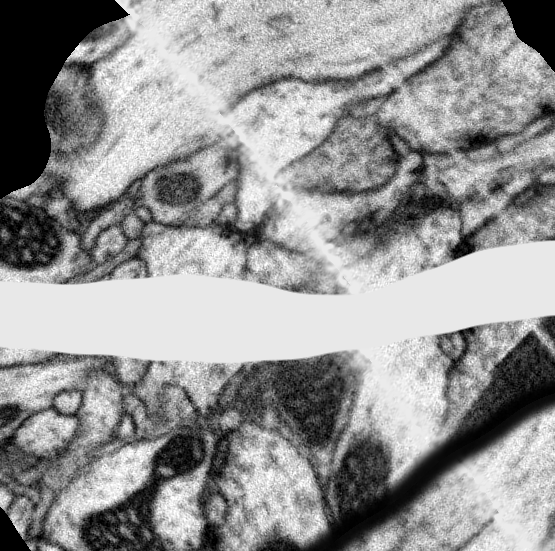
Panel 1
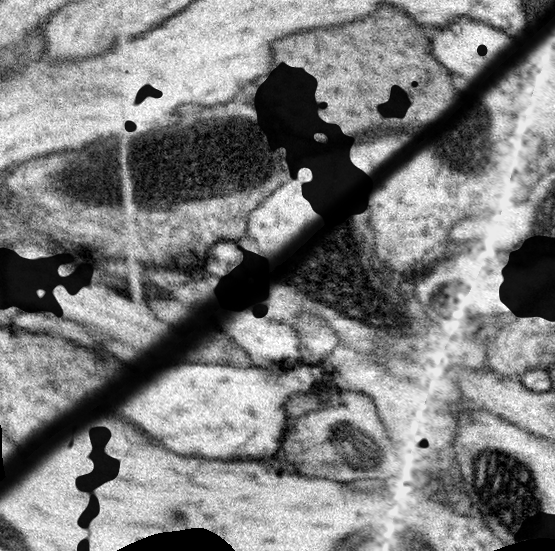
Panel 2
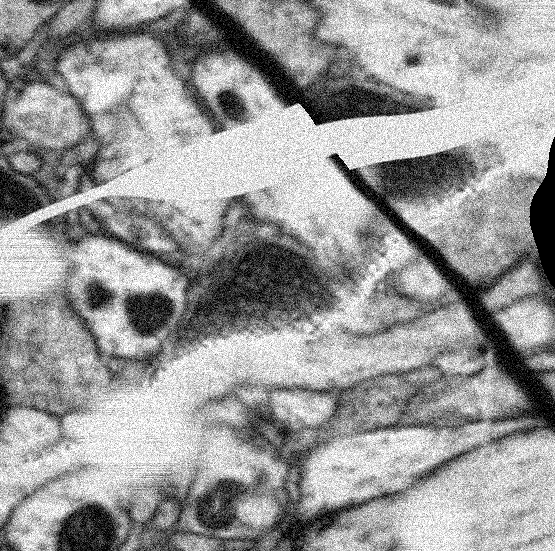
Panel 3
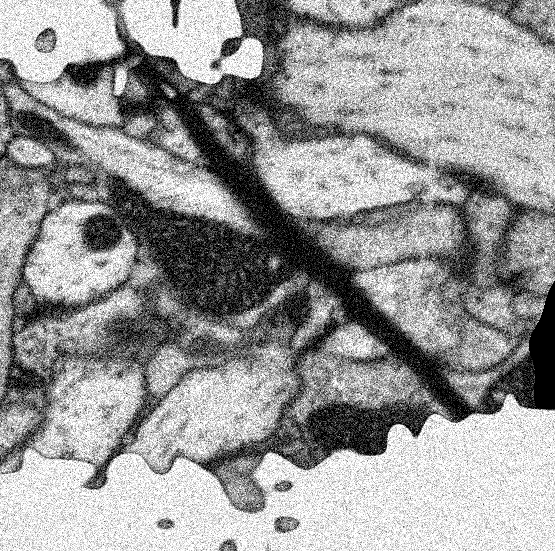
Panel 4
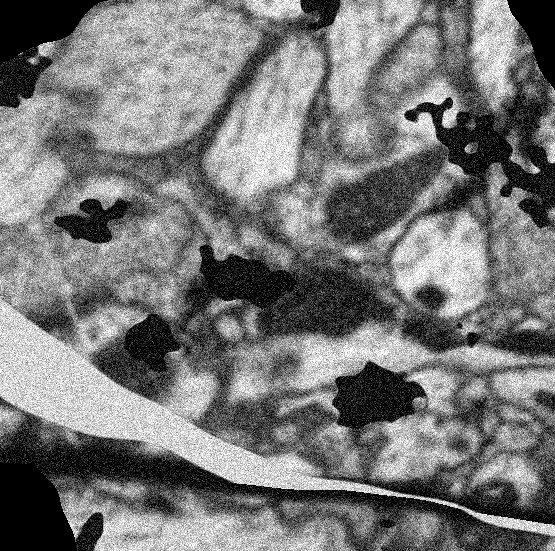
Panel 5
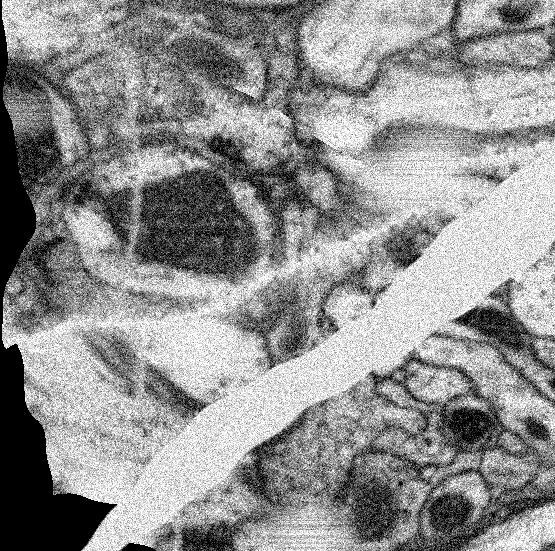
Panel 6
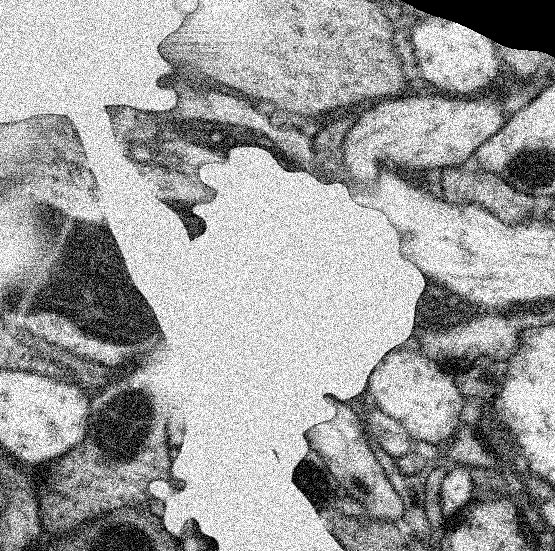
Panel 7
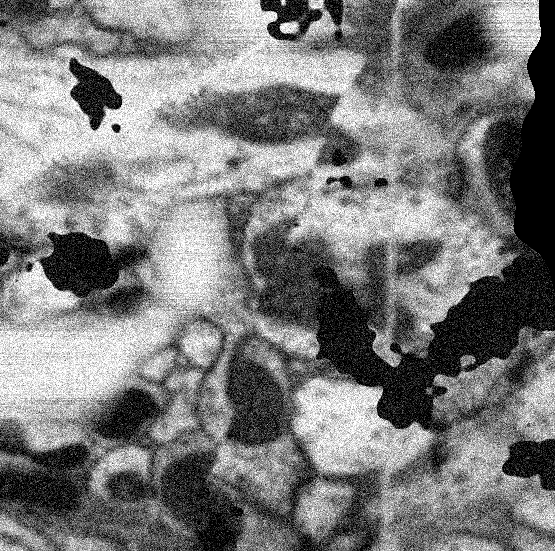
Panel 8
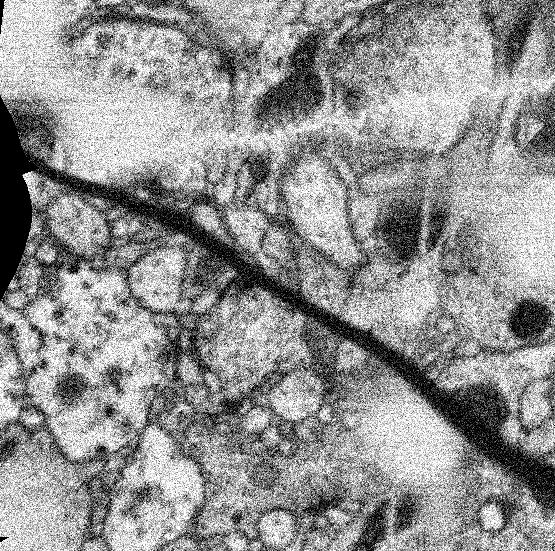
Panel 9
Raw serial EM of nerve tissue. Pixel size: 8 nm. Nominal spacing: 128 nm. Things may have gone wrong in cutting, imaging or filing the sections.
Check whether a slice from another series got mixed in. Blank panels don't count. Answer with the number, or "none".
9

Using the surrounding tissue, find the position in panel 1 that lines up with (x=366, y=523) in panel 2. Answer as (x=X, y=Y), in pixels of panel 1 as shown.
(x=126, y=135)

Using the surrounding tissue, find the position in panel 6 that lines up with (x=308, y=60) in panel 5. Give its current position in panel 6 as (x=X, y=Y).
(x=431, y=12)

